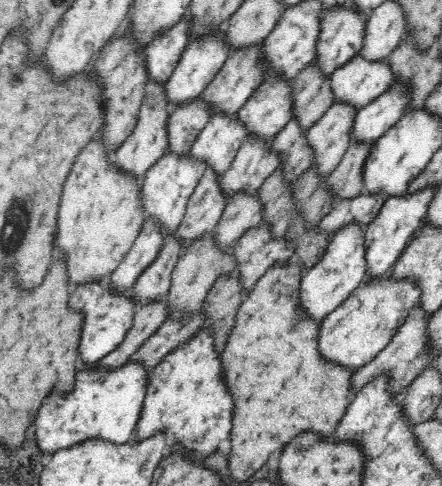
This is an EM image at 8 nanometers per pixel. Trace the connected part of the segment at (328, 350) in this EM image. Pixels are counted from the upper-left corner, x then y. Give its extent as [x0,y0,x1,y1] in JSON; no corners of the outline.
[320,272,422,370]

